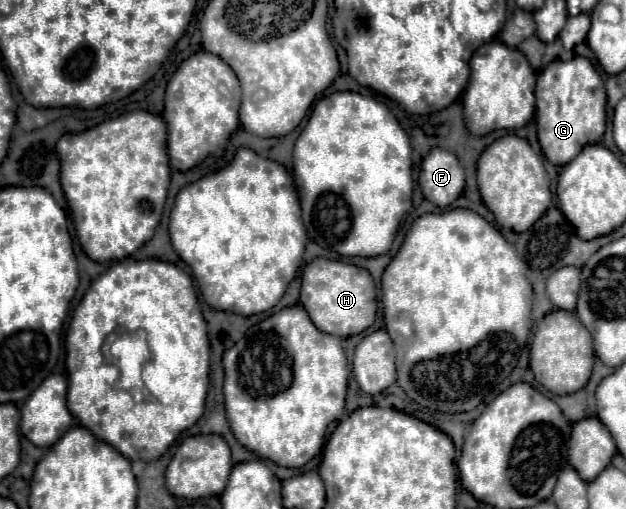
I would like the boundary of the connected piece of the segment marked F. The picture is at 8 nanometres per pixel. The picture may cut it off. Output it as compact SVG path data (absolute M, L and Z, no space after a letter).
M432 148L422 160L418 184L426 200L444 208L460 196L464 188L464 168L452 152Z

